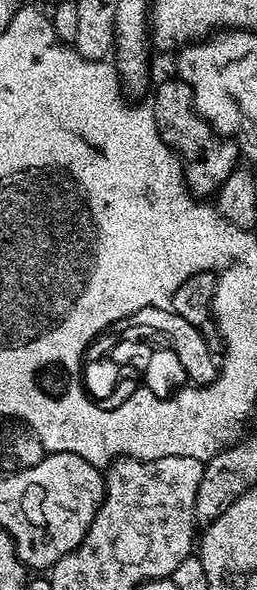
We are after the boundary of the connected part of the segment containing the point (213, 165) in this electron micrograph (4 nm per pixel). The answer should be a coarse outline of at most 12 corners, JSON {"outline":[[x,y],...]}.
{"outline":[[177,77],[155,86],[160,137],[191,195],[213,196],[239,166],[233,139],[196,113]]}

